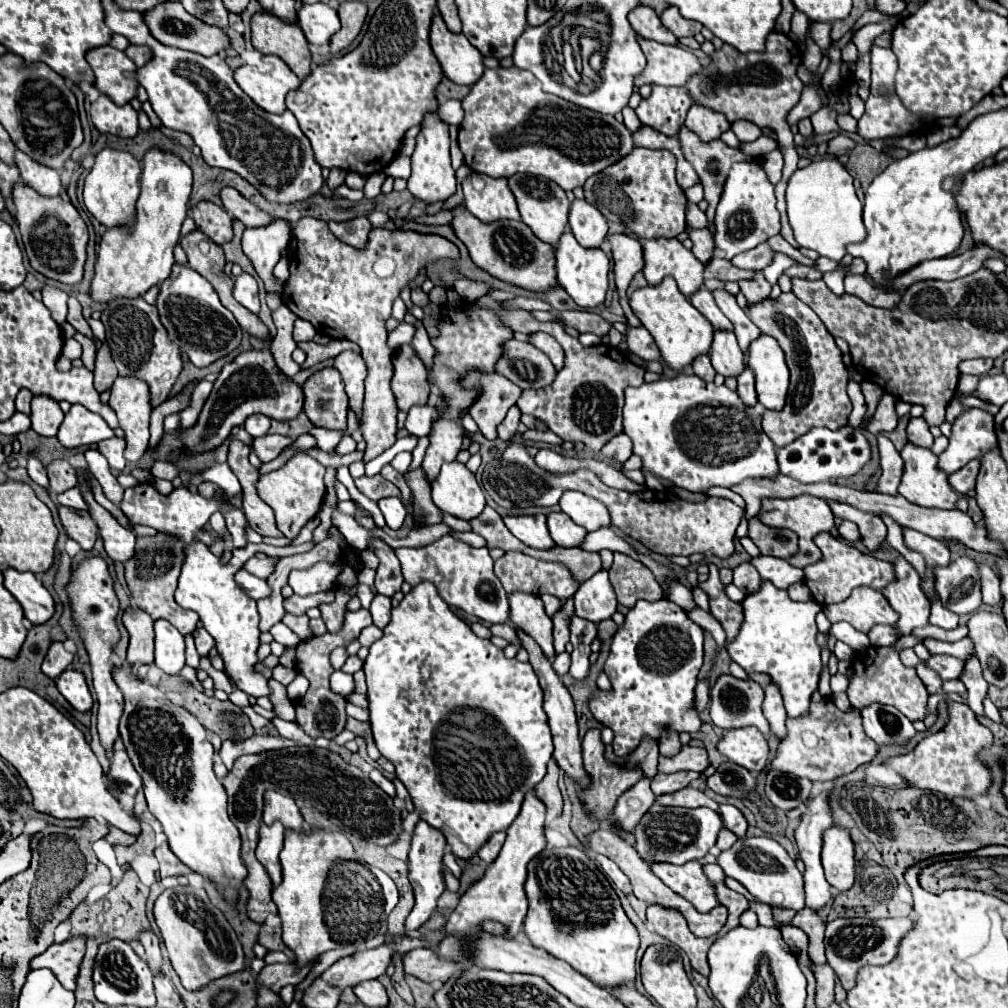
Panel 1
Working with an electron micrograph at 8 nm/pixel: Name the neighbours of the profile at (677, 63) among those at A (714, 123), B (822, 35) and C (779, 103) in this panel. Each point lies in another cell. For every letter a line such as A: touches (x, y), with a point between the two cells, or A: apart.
A: apart
B: apart
C: touches (693, 74)

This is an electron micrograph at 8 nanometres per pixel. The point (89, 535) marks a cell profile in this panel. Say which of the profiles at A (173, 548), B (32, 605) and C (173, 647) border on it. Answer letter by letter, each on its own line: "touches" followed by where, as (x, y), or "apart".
A: apart
B: apart
C: apart

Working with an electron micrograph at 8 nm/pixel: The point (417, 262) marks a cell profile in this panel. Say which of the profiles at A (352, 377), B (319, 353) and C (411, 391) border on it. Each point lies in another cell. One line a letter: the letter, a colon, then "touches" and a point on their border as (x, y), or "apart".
A: touches (364, 384)
B: touches (350, 341)
C: touches (390, 382)

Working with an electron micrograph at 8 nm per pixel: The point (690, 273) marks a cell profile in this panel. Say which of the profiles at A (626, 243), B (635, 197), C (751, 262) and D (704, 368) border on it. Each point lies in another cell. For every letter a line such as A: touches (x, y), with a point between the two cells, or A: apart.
A: touches (643, 256)
B: touches (659, 236)
C: apart
D: apart

